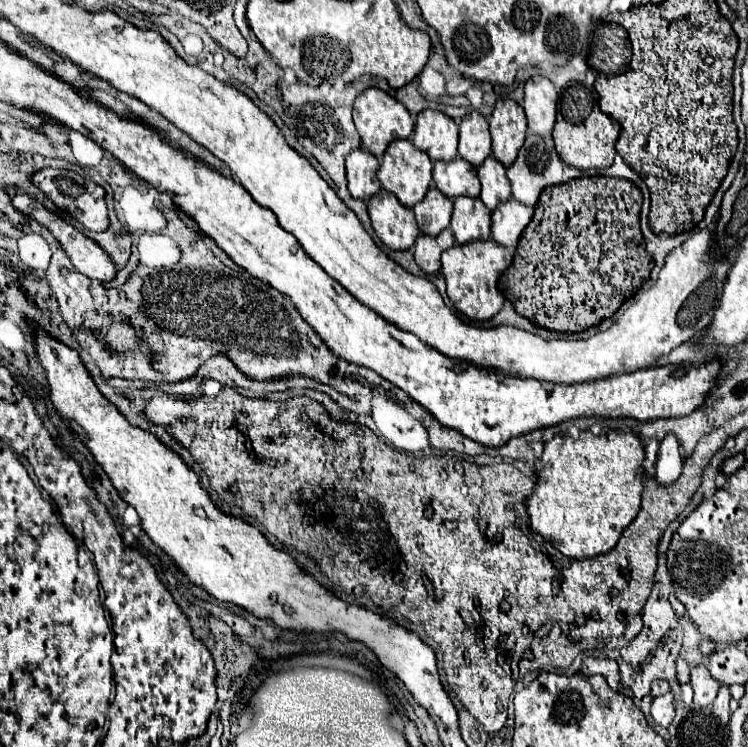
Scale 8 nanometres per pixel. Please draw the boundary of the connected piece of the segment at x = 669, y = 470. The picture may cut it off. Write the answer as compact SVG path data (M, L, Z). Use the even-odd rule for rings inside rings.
M666 435L660 443L658 459L656 459L656 481L660 485L670 485L674 479L680 477L684 459L680 455L680 443L674 435Z

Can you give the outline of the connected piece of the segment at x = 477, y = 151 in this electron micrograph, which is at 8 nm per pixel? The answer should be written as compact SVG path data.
M470 111L462 123L458 133L458 153L462 159L466 159L470 165L478 167L488 155L490 155L490 131L488 121L478 113Z

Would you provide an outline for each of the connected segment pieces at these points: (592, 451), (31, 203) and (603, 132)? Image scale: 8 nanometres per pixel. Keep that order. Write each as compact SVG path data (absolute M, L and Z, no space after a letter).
M582 431L578 439L570 435L556 435L544 443L542 469L538 471L538 483L534 495L526 501L532 529L540 533L566 557L596 557L616 547L622 531L634 521L640 511L640 499L644 489L644 445L634 431L604 431L594 435Z
M18 193L18 195L12 199L12 203L14 203L14 207L16 207L18 211L22 211L22 213L34 217L38 223L42 223L44 227L48 227L48 229L54 233L54 237L60 241L62 249L68 253L70 261L74 263L74 267L76 267L82 275L86 275L86 277L90 277L90 279L98 279L98 281L112 281L112 279L116 277L118 267L112 263L110 255L108 255L96 241L92 241L90 237L82 235L76 227L72 227L70 223L66 223L58 213L48 211L42 203L38 203L38 201L36 201L32 195L28 195L28 193Z
M598 103L592 107L590 115L582 123L568 123L562 117L562 119L556 119L556 125L554 125L554 143L556 143L556 151L558 151L560 159L582 171L610 167L616 157L614 145L616 145L618 137L620 137L620 123L616 119L612 119L610 115L602 113Z

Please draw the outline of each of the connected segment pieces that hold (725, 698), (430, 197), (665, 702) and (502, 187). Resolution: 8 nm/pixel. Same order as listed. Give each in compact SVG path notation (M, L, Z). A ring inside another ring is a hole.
M722 685L720 691L718 691L718 697L716 697L714 705L712 705L712 713L714 713L714 717L720 719L722 723L728 723L728 719L730 719L730 707L728 707L730 699L732 699L732 697L730 697L730 689Z
M430 187L426 197L414 205L414 215L422 233L438 235L450 225L452 199L448 199L436 187Z
M666 693L662 697L654 697L650 715L652 715L652 719L658 725L668 727L672 723L672 719L674 719L674 711L676 711L676 701L674 701L674 695L672 693Z
M492 155L478 167L478 179L482 183L480 199L488 209L494 209L510 199L510 181L506 179L506 169Z

